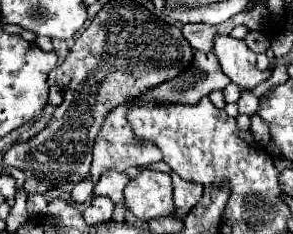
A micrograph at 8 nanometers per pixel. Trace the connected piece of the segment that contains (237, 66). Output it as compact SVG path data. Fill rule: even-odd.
M217 34L213 54L219 58L223 72L241 88L251 90L259 82L267 80L271 72L261 72L255 66L255 52L247 48L245 40L233 38L229 34Z

